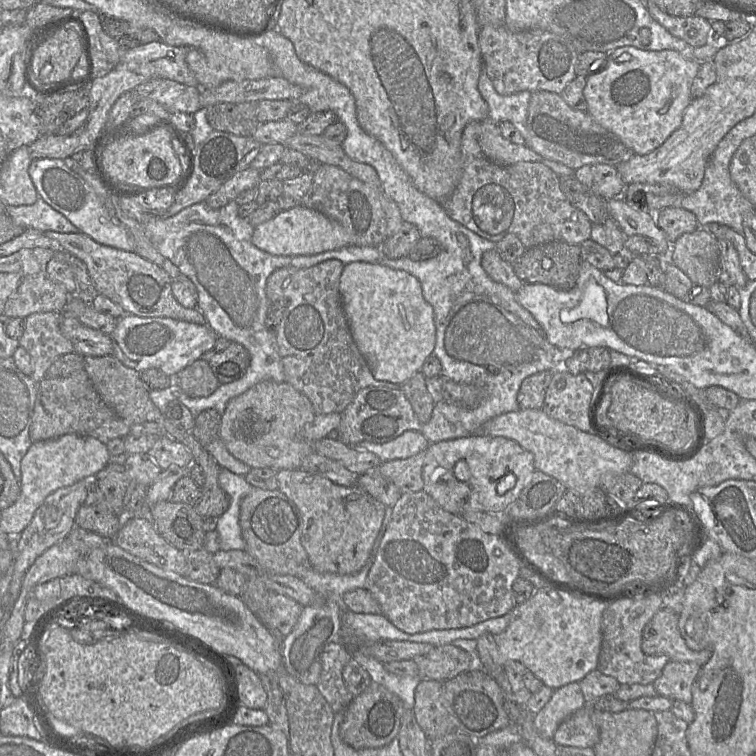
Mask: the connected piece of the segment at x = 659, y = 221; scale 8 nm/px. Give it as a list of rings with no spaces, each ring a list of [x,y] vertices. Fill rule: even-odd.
[[[668,207],[655,213],[656,224],[672,244],[681,235],[701,228],[696,216],[681,207]]]

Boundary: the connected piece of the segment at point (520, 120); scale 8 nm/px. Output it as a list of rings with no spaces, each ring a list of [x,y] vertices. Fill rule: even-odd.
[[[483,66],[479,74],[478,91],[489,108],[489,118],[495,122],[508,121],[518,130],[525,143],[530,137],[527,129],[527,114],[531,92],[520,91],[510,95],[496,92]]]

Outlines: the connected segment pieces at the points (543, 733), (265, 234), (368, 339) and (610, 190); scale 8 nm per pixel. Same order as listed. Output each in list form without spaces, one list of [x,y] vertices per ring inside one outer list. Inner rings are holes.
[[[572,682],[554,690],[550,701],[534,715],[537,732],[543,738],[553,739],[559,725],[585,705],[579,682]]]
[[[297,206],[280,211],[272,219],[254,227],[252,243],[274,256],[309,256],[352,245],[347,230],[338,222],[312,209]]]
[[[353,262],[344,266],[339,292],[352,338],[375,379],[402,385],[421,371],[423,363],[433,353],[436,327],[433,308],[424,299],[422,286],[415,276],[380,263]]]
[[[606,164],[585,165],[575,170],[575,177],[592,192],[607,200],[619,198],[627,187],[617,167]]]

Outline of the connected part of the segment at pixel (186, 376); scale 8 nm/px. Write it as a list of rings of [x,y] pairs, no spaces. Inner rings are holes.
[[[203,359],[178,372],[173,377],[173,383],[192,398],[206,398],[221,385],[209,363]]]

